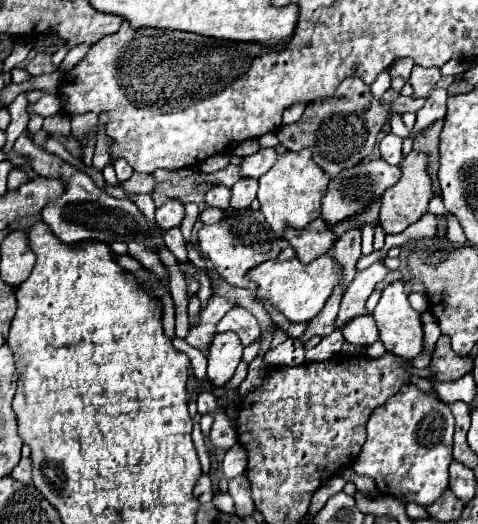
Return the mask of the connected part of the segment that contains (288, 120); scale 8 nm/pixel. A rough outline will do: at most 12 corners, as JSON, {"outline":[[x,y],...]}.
{"outline":[[295,103],[285,111],[283,125],[299,121],[307,103]]}

